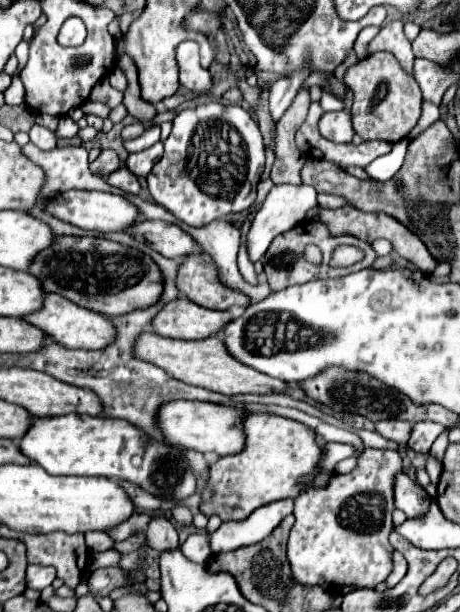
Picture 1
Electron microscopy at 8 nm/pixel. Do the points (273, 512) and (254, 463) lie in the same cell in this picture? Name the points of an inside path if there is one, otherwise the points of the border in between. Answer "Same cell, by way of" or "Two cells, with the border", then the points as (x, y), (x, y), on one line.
Two cells, with the border (222, 522), (243, 521), (255, 510), (269, 502), (283, 498), (294, 499)

